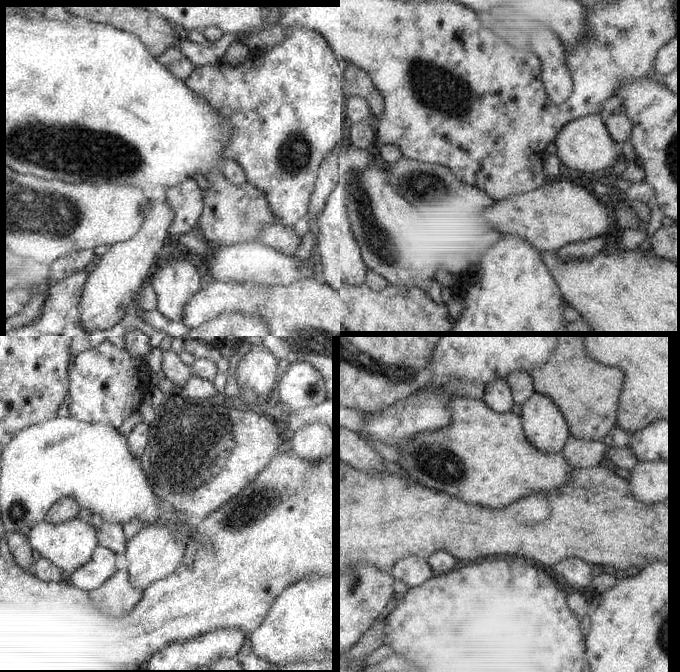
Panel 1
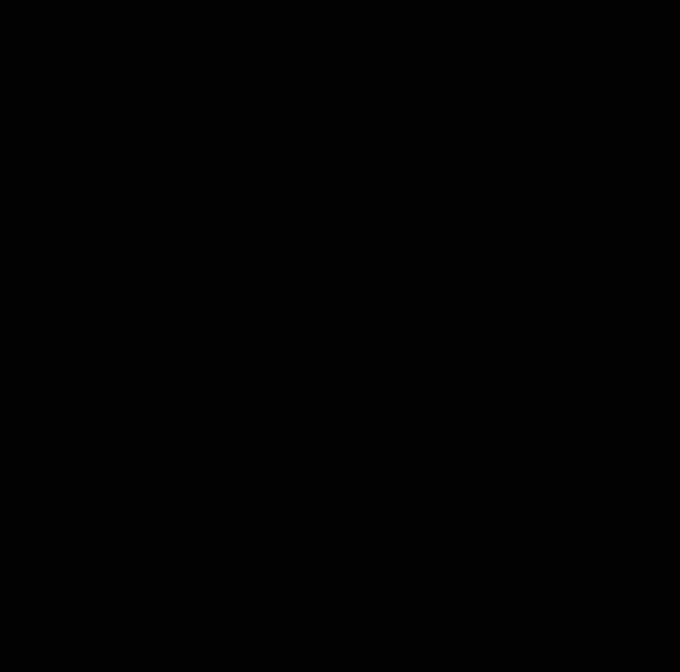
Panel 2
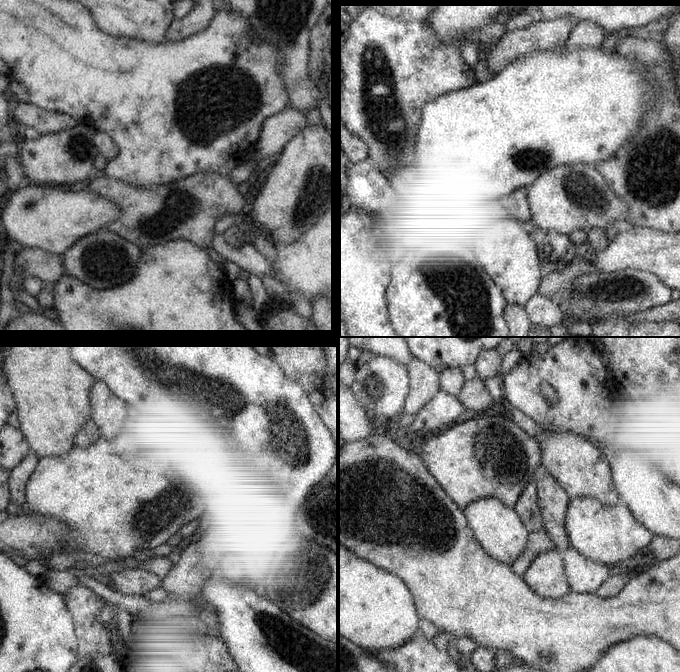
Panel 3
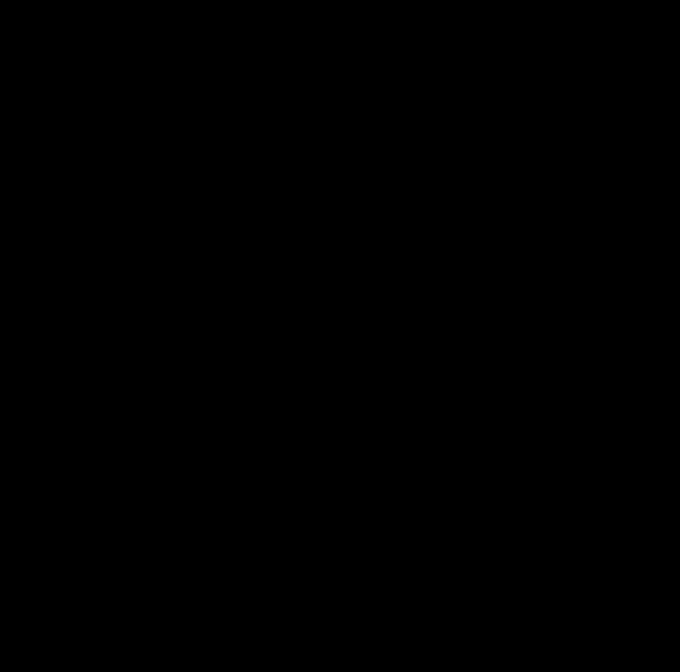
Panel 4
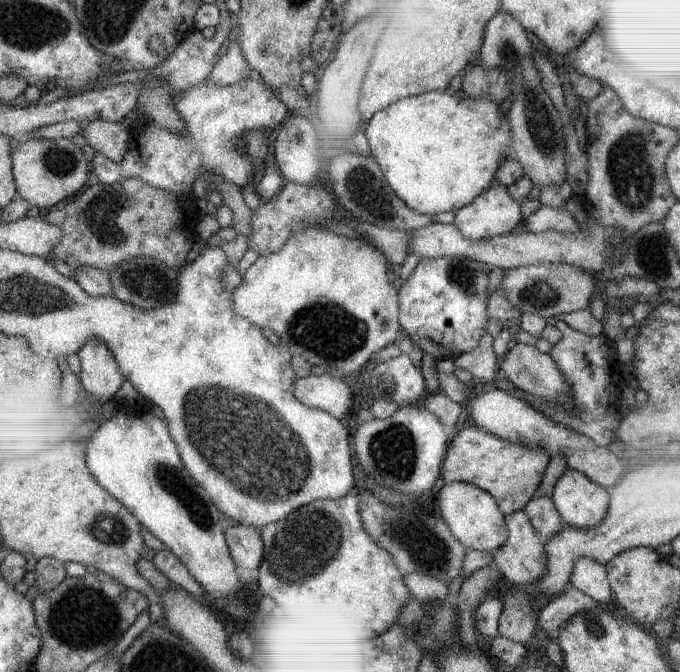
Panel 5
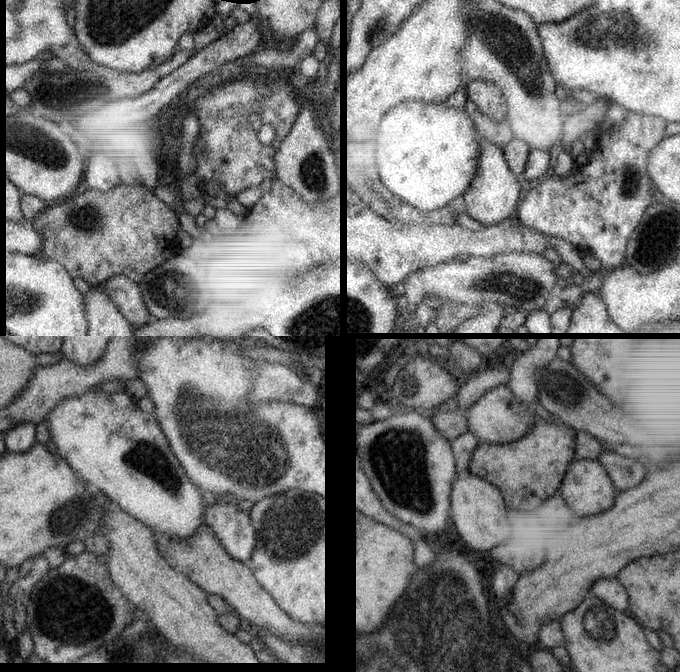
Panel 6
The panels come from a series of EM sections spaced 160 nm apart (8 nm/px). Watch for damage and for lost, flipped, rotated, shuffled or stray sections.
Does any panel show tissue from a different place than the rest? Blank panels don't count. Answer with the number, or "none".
none

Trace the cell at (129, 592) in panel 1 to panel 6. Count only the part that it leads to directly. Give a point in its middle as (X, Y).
(524, 553)

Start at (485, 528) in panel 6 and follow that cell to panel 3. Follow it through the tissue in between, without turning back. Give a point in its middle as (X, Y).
(497, 528)

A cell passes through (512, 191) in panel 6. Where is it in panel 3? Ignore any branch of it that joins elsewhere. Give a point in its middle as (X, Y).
(510, 257)

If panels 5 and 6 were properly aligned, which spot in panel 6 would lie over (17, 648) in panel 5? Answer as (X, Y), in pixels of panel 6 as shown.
(1, 639)

